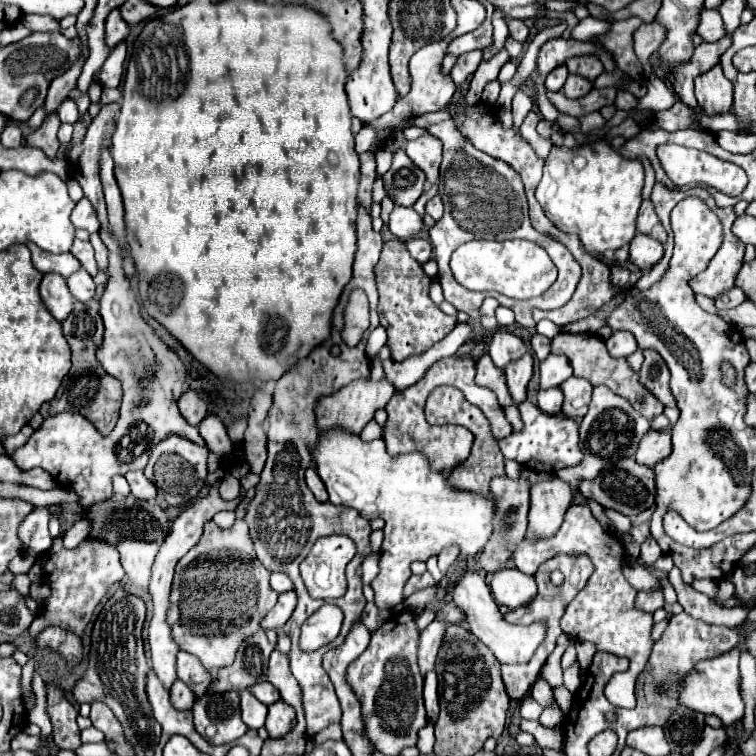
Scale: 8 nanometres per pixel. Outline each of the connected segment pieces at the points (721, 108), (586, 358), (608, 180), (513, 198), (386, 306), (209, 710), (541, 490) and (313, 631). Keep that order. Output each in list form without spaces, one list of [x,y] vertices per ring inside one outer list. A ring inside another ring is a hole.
[[[716,65],[710,71],[696,77],[696,99],[702,115],[722,115],[732,109],[732,83],[724,77],[722,67]]]
[[[562,331],[562,333],[558,333],[552,339],[552,353],[554,355],[566,355],[570,359],[570,365],[574,367],[574,375],[576,377],[588,379],[594,387],[596,385],[606,385],[614,393],[626,397],[632,403],[632,407],[636,407],[636,411],[640,415],[644,415],[648,421],[652,421],[654,417],[662,415],[664,405],[638,381],[638,373],[634,373],[628,367],[626,359],[614,359],[614,357],[608,355],[604,339],[600,339],[598,335],[594,335],[594,333],[566,333],[566,331]]]
[[[606,141],[572,149],[554,145],[544,163],[544,177],[536,189],[536,199],[560,231],[576,233],[590,255],[602,255],[634,239],[642,185],[642,163],[620,157]]]
[[[452,119],[430,125],[428,133],[438,137],[444,145],[444,161],[440,167],[440,183],[438,183],[438,195],[444,201],[444,217],[430,229],[430,241],[434,247],[434,259],[438,261],[438,281],[444,289],[444,297],[448,303],[452,303],[458,311],[468,313],[472,319],[480,317],[480,305],[490,293],[472,293],[466,287],[458,285],[454,281],[454,275],[450,271],[450,255],[454,249],[470,239],[528,239],[546,249],[554,265],[558,267],[558,279],[556,283],[542,293],[542,297],[534,297],[530,301],[514,301],[510,297],[502,297],[500,293],[492,293],[494,299],[500,301],[500,305],[506,305],[516,313],[516,323],[522,327],[534,327],[532,309],[558,309],[564,303],[570,301],[570,297],[576,291],[576,285],[580,281],[580,265],[574,261],[572,253],[558,241],[554,241],[548,235],[538,233],[528,219],[528,203],[524,195],[524,185],[518,177],[518,173],[504,161],[486,155],[484,151],[476,149],[466,137],[460,137],[456,125]]]
[[[390,239],[384,243],[382,257],[376,265],[376,285],[378,285],[378,313],[382,317],[382,325],[388,333],[388,347],[392,351],[394,361],[404,361],[414,353],[424,353],[434,343],[442,341],[446,333],[450,333],[456,325],[456,319],[442,313],[438,305],[432,303],[428,289],[430,277],[424,273],[422,265],[414,261],[404,245],[404,241]]]
[[[236,691],[202,695],[192,713],[196,731],[214,745],[236,741],[248,731],[240,719],[240,697]]]
[[[554,477],[552,481],[532,485],[526,537],[530,537],[532,541],[552,537],[560,529],[570,503],[572,487],[558,477]]]
[[[330,603],[322,605],[302,625],[300,633],[302,649],[314,651],[320,649],[322,645],[328,645],[340,633],[340,627],[342,627],[342,611]]]

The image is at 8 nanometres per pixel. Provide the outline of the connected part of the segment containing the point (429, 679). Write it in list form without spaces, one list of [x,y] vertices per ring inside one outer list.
[[[430,671],[424,678],[423,699],[426,703],[426,713],[428,719],[434,723],[438,719],[440,712],[438,695],[438,675],[435,671]]]

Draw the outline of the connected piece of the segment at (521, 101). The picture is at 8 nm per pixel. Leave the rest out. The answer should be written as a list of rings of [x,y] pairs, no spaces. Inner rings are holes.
[[[518,89],[516,95],[514,95],[514,101],[512,101],[512,115],[514,115],[514,125],[520,127],[524,117],[528,115],[528,111],[532,109],[532,99],[522,91]]]

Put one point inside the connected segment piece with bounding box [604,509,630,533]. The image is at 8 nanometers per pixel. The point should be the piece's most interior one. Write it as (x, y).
(621, 523)

